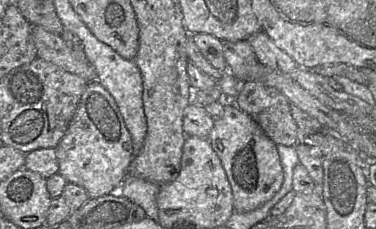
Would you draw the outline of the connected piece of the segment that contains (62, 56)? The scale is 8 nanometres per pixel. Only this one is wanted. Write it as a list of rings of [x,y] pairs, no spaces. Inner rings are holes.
[[[32,26],[31,36],[38,58],[52,63],[66,72],[78,75],[87,82],[96,80],[94,67],[89,62],[76,60],[60,35],[54,34],[40,26]]]

